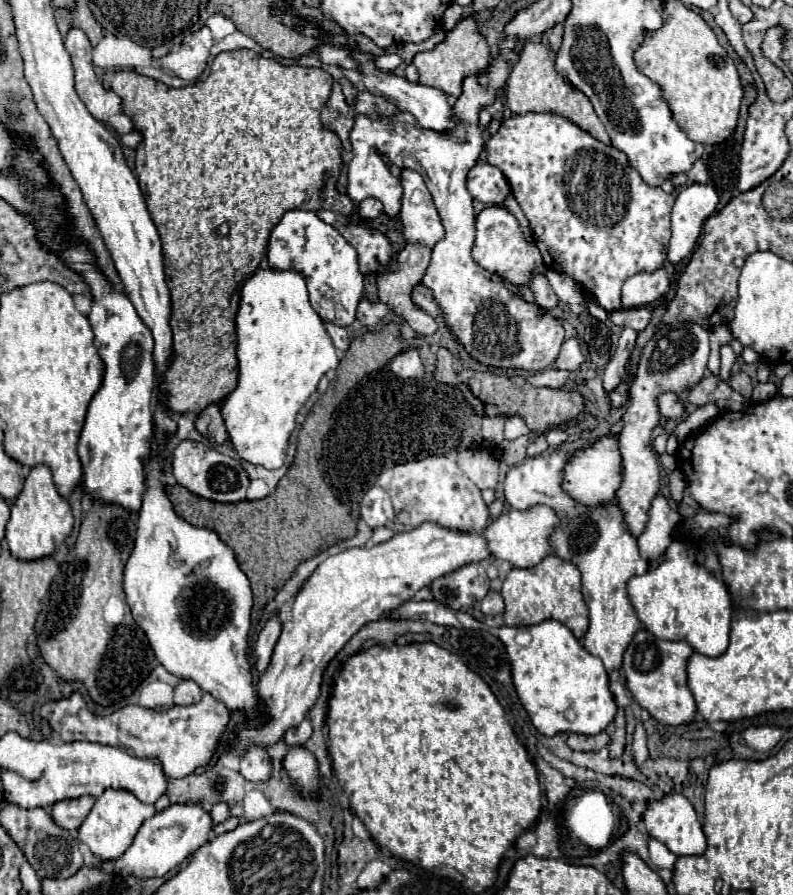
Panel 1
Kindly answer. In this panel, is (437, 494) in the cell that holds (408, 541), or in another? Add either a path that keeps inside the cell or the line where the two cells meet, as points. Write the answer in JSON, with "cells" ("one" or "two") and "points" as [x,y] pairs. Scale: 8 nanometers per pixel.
{"cells":"two","points":[[403,529],[418,528],[425,522],[434,522],[446,529],[482,533]]}

